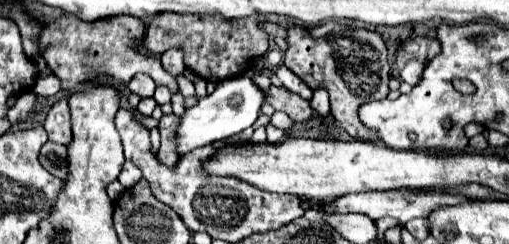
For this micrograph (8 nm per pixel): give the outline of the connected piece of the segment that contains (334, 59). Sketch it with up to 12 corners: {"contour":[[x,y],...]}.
{"contour":[[287,30],[283,64],[325,88],[333,120],[357,140],[373,130],[357,108],[389,94],[377,32]]}

